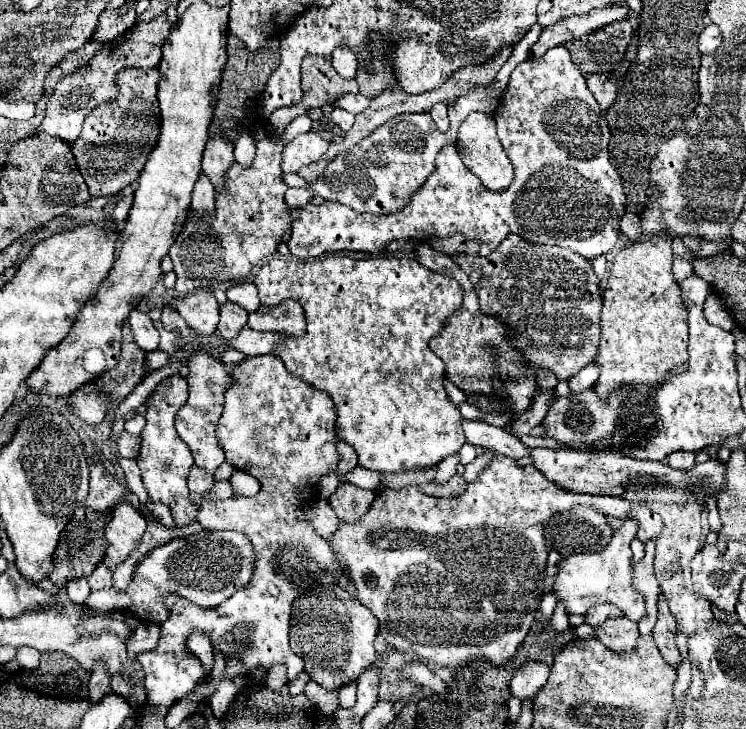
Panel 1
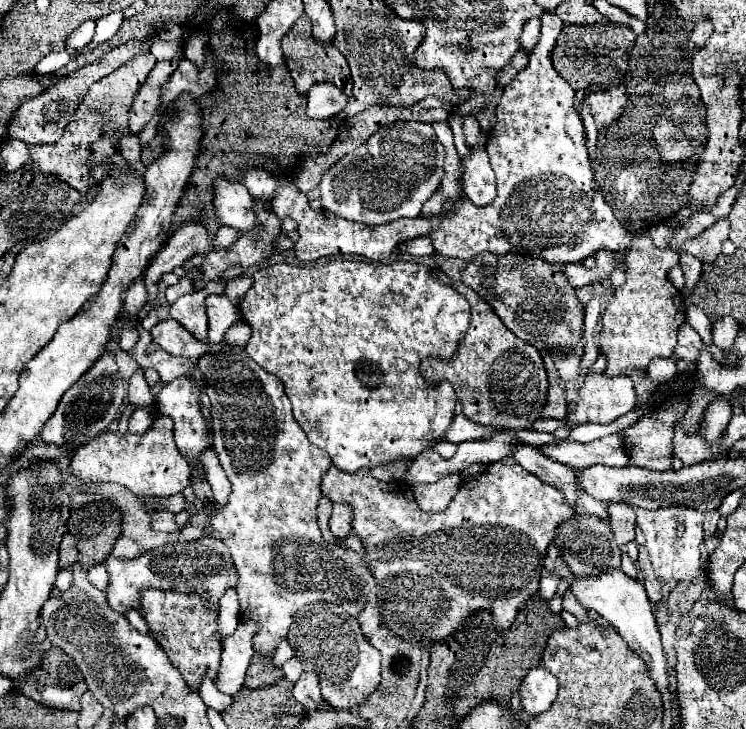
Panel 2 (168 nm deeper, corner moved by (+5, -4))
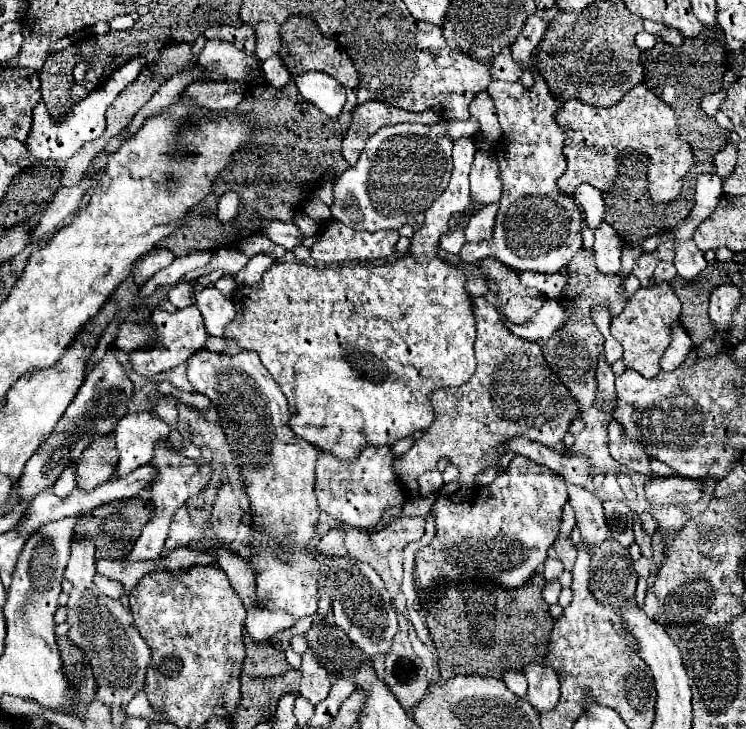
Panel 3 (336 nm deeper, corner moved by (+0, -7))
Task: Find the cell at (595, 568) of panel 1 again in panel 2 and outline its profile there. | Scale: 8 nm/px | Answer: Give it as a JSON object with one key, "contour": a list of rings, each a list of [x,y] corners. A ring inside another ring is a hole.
{"contour":[[[620,567],[618,569],[608,569],[604,575],[586,575],[586,577],[574,577],[570,581],[570,591],[574,593],[574,597],[578,599],[578,603],[588,609],[598,613],[602,619],[606,619],[616,631],[618,635],[624,637],[624,641],[630,645],[630,649],[634,649],[650,667],[650,675],[656,681],[660,693],[662,693],[662,701],[664,701],[664,709],[670,711],[674,709],[678,703],[676,699],[672,699],[672,689],[670,689],[670,679],[668,679],[668,671],[666,671],[666,653],[662,649],[662,641],[660,641],[660,633],[654,621],[654,613],[648,601],[648,595],[644,591],[644,585],[638,579],[628,577]]]}

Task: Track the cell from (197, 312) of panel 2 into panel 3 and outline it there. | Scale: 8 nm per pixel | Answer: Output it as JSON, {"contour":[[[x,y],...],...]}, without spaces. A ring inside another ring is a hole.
{"contour":[[[141,304],[141,306],[135,308],[135,312],[137,312],[137,320],[141,324],[149,324],[155,330],[155,342],[149,348],[139,348],[133,354],[129,354],[131,368],[139,376],[145,376],[145,378],[155,376],[159,372],[171,370],[171,368],[183,364],[183,362],[187,362],[189,356],[195,354],[207,340],[207,330],[205,330],[205,324],[203,324],[203,316],[201,316],[199,308],[195,308],[193,304],[183,308],[183,310],[177,310],[175,314],[159,310],[151,304],[149,306]],[[141,316],[143,316],[143,320],[141,320]]]}

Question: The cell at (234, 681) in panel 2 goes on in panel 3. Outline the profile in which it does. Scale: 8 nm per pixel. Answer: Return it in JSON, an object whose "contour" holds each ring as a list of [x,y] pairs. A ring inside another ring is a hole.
{"contour":[[[251,608],[247,610],[247,618],[245,618],[245,626],[251,634],[253,640],[269,640],[273,638],[277,632],[287,630],[295,624],[295,620],[291,618],[291,614],[279,610],[279,612],[271,612],[267,608]]]}

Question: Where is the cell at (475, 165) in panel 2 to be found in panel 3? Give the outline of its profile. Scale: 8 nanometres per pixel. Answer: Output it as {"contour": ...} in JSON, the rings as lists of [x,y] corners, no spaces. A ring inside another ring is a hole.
{"contour":[[[487,204],[475,216],[471,216],[471,224],[467,224],[465,240],[467,242],[489,240],[495,224],[495,214],[497,214],[497,204]]]}

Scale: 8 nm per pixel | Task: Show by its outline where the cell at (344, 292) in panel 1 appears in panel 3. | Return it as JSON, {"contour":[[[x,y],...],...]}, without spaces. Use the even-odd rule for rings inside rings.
{"contour":[[[459,138],[455,140],[455,148],[453,148],[453,176],[451,182],[447,186],[447,190],[433,202],[433,206],[425,212],[425,222],[423,226],[413,234],[411,238],[411,248],[409,252],[389,264],[333,264],[327,268],[317,268],[311,264],[303,264],[303,262],[283,262],[283,264],[273,264],[261,278],[259,284],[255,286],[239,286],[233,292],[233,304],[237,304],[237,316],[235,320],[231,320],[231,324],[227,324],[223,338],[237,342],[239,348],[253,348],[263,366],[269,370],[269,374],[273,376],[273,380],[279,384],[279,388],[283,390],[287,402],[289,402],[289,426],[291,430],[307,440],[309,444],[333,452],[339,460],[351,462],[359,456],[359,448],[363,446],[391,446],[401,438],[413,436],[413,432],[417,430],[427,430],[425,424],[433,424],[435,420],[435,412],[431,406],[431,392],[435,392],[435,388],[441,386],[461,386],[465,382],[465,376],[473,376],[475,372],[475,356],[473,356],[473,342],[475,342],[475,318],[473,318],[473,308],[471,308],[471,296],[465,290],[465,282],[467,276],[459,266],[453,266],[449,262],[443,262],[437,254],[439,254],[439,236],[443,236],[443,232],[449,230],[447,222],[455,212],[461,212],[463,208],[467,208],[469,204],[469,168],[471,162],[475,158],[477,146],[473,138]],[[261,320],[269,320],[271,330],[267,330],[267,334],[261,330]]]}

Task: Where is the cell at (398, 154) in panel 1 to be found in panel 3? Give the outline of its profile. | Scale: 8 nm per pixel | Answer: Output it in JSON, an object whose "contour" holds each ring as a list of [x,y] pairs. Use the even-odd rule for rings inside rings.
{"contour":[[[439,122],[435,126],[425,124],[395,124],[395,126],[383,126],[379,134],[373,134],[371,140],[367,140],[365,150],[359,156],[359,162],[345,170],[335,180],[335,204],[331,206],[331,212],[337,214],[337,220],[351,226],[353,230],[399,230],[401,226],[409,224],[417,214],[423,214],[447,188],[451,178],[451,148],[453,140],[447,136],[445,122]]]}

